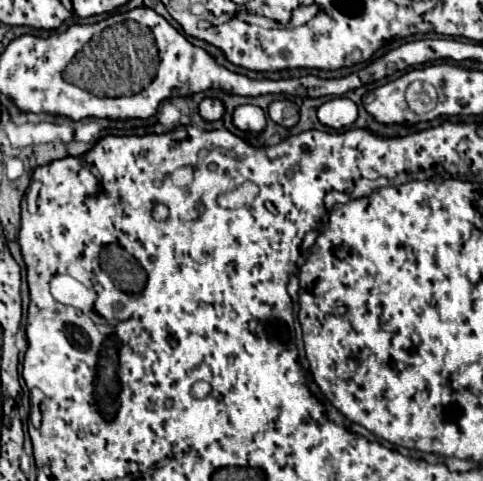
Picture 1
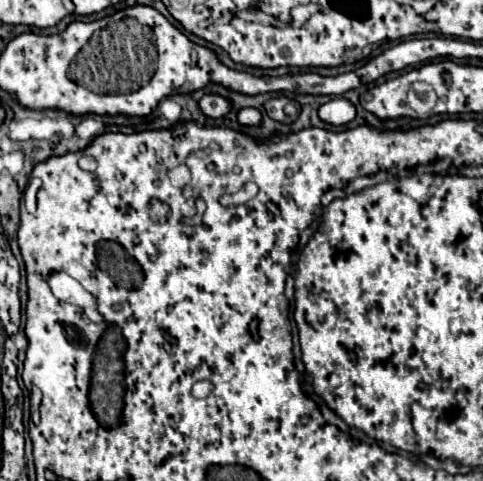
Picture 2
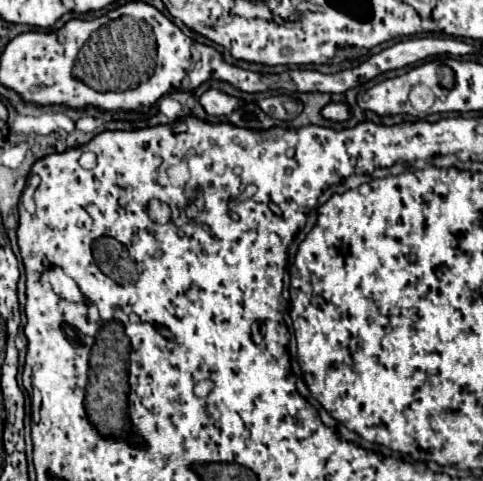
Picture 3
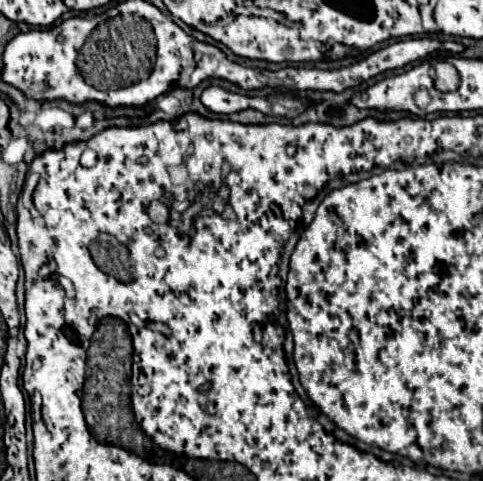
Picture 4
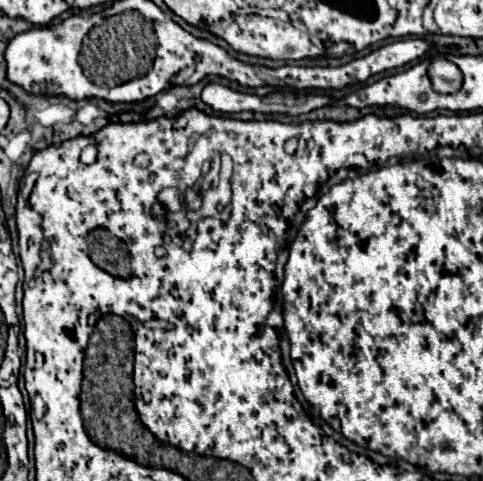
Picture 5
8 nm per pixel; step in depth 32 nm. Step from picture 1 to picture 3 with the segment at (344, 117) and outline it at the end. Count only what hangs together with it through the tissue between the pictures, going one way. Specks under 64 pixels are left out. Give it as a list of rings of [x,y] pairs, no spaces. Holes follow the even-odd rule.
[[[328,104],[324,108],[324,116],[334,118],[336,122],[342,122],[348,118],[348,106],[346,104]]]

